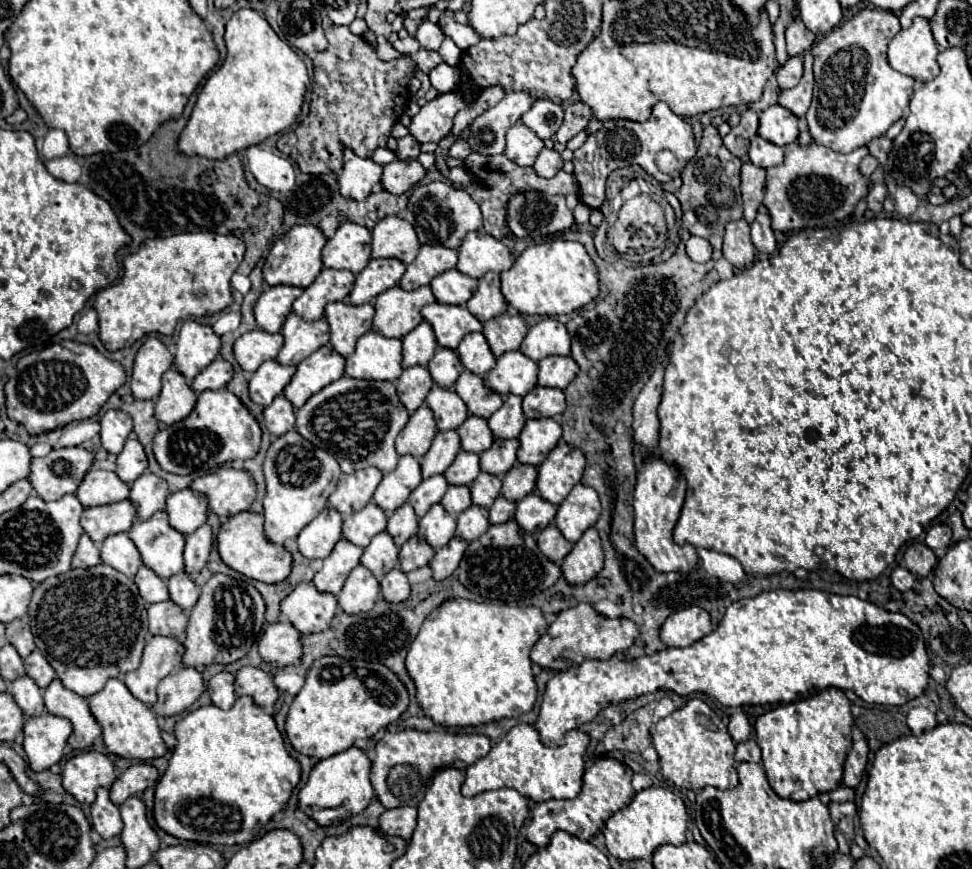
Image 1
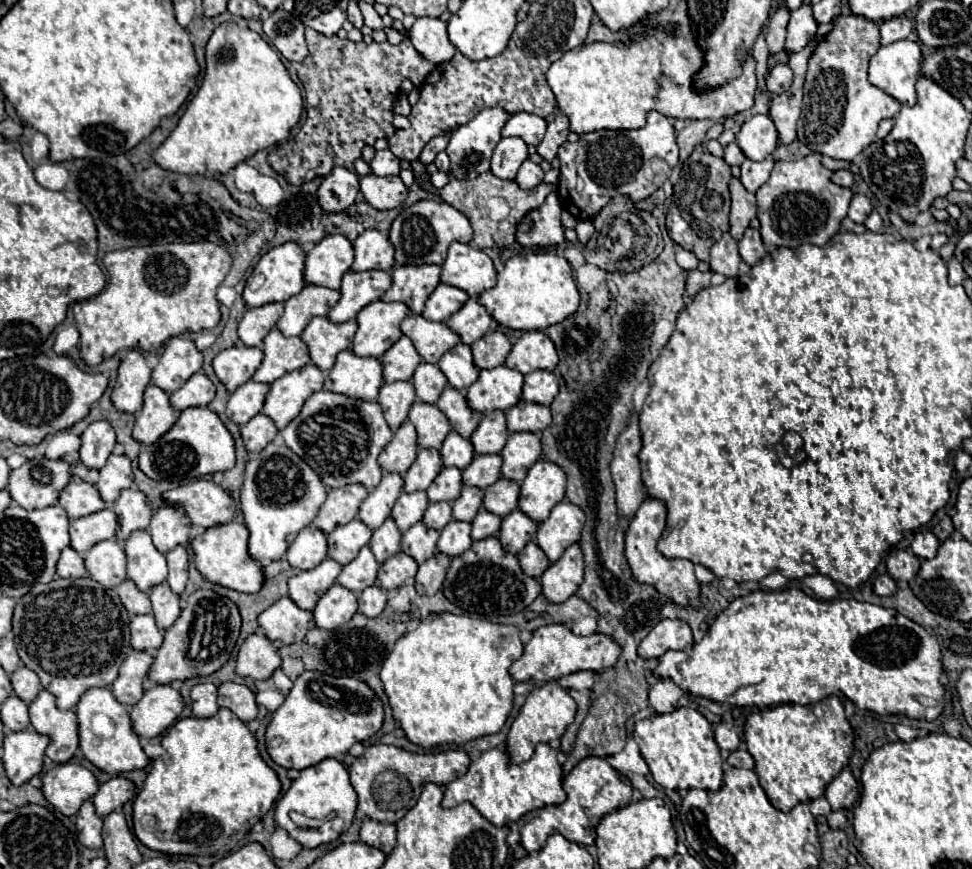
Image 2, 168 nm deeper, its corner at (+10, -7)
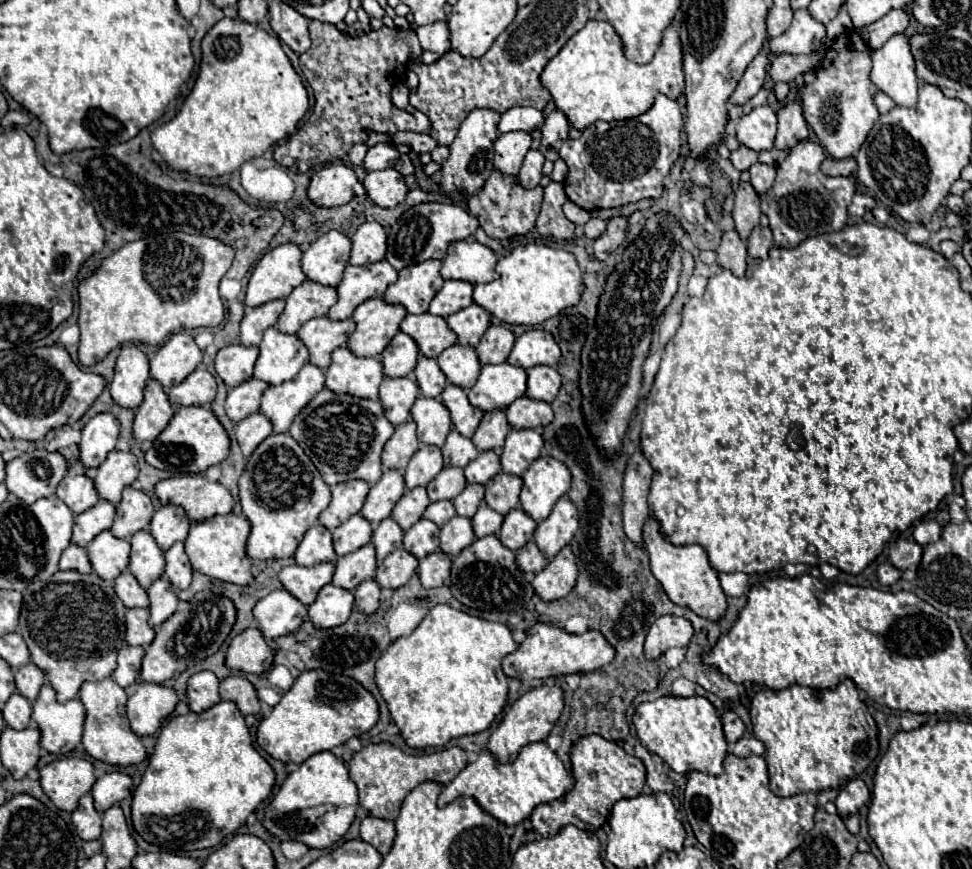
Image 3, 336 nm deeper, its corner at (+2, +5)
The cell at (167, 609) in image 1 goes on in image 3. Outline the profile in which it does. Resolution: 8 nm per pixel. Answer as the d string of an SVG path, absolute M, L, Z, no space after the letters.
M129 609L125 613L125 625L127 625L127 633L125 633L125 641L129 645L149 645L155 637L155 631L149 627L147 623L149 619L149 611L147 609Z

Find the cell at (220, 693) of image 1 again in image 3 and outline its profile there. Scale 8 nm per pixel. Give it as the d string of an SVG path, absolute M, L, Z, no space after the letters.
M199 671L189 677L187 683L189 709L193 713L203 713L221 701L219 697L219 679L211 671Z

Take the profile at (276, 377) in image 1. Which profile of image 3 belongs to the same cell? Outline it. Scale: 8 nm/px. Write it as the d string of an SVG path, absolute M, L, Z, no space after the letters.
M249 379L249 381L233 387L227 395L227 401L225 401L227 417L233 423L239 423L245 417L257 413L259 403L261 403L261 395L265 389L267 389L267 383L259 381L259 379Z

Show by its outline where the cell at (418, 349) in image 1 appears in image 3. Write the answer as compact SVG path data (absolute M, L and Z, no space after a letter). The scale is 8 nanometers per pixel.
M399 331L381 353L383 373L387 377L407 377L413 373L417 357L419 357L417 343L409 335Z

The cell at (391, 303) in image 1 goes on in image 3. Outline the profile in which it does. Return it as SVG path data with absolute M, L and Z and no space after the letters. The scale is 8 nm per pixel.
M383 299L363 301L351 315L355 331L347 347L355 357L377 357L399 333L399 323L407 315L405 307L389 305Z

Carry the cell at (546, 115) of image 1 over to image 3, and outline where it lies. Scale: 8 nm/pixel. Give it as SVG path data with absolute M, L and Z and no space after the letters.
M513 107L507 113L501 115L499 121L499 133L509 133L509 131L535 131L543 127L543 113L533 109L533 107Z

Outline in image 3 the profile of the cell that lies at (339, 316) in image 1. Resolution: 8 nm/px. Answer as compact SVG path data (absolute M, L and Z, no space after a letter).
M315 317L297 331L297 337L309 349L309 363L319 369L327 369L331 363L331 353L345 345L353 331L355 323L351 319L331 321L329 317Z

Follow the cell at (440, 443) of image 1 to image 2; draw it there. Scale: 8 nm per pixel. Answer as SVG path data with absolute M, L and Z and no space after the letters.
M419 449L415 463L403 475L405 491L413 493L419 489L427 489L439 475L441 467L441 453L437 449Z

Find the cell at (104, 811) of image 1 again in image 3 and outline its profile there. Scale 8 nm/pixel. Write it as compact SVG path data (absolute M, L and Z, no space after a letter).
M91 795L81 797L79 807L71 813L71 821L73 821L73 827L75 827L77 835L83 841L99 839L99 835L101 835L101 813L95 811Z

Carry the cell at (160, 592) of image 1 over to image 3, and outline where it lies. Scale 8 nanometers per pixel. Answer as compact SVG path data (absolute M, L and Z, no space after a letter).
M125 571L121 573L115 583L113 583L113 589L117 593L117 597L123 601L123 605L127 609L133 609L133 607L149 607L149 597L147 597L147 591L137 583L137 579Z

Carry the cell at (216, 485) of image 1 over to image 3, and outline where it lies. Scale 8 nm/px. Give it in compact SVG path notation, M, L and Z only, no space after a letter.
M181 475L163 479L155 485L157 499L165 505L179 505L191 521L205 521L215 515L231 513L235 501L221 483L211 483L203 475Z

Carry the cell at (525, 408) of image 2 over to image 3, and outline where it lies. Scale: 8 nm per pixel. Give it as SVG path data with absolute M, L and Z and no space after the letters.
M519 397L507 409L507 423L511 429L537 429L547 427L553 421L553 409L545 401Z

